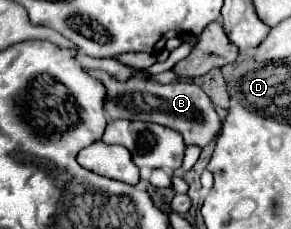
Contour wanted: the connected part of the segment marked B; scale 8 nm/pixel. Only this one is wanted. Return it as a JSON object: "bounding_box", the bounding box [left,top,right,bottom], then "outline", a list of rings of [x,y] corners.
{"bounding_box":[86,69,220,145],"outline":[[[86,69],[88,75],[98,79],[106,87],[106,97],[104,97],[104,109],[108,119],[128,119],[128,121],[150,121],[150,123],[160,123],[164,127],[172,127],[182,133],[186,145],[208,145],[214,135],[220,129],[220,119],[212,107],[212,101],[208,95],[194,83],[178,81],[178,83],[168,83],[160,85],[150,79],[146,71],[134,71],[128,81],[118,81],[106,71],[98,69]]]}

